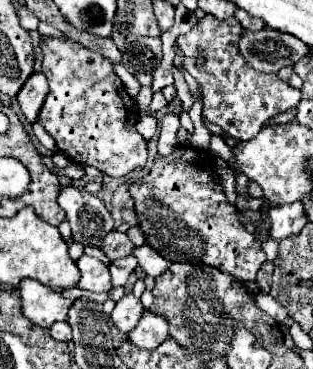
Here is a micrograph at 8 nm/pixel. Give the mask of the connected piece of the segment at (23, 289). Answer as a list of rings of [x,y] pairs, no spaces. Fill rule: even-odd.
[[[24,279],[24,283],[18,287],[18,293],[22,301],[22,313],[34,325],[52,327],[56,321],[66,321],[72,301],[64,299],[58,291],[52,291],[34,279]]]

